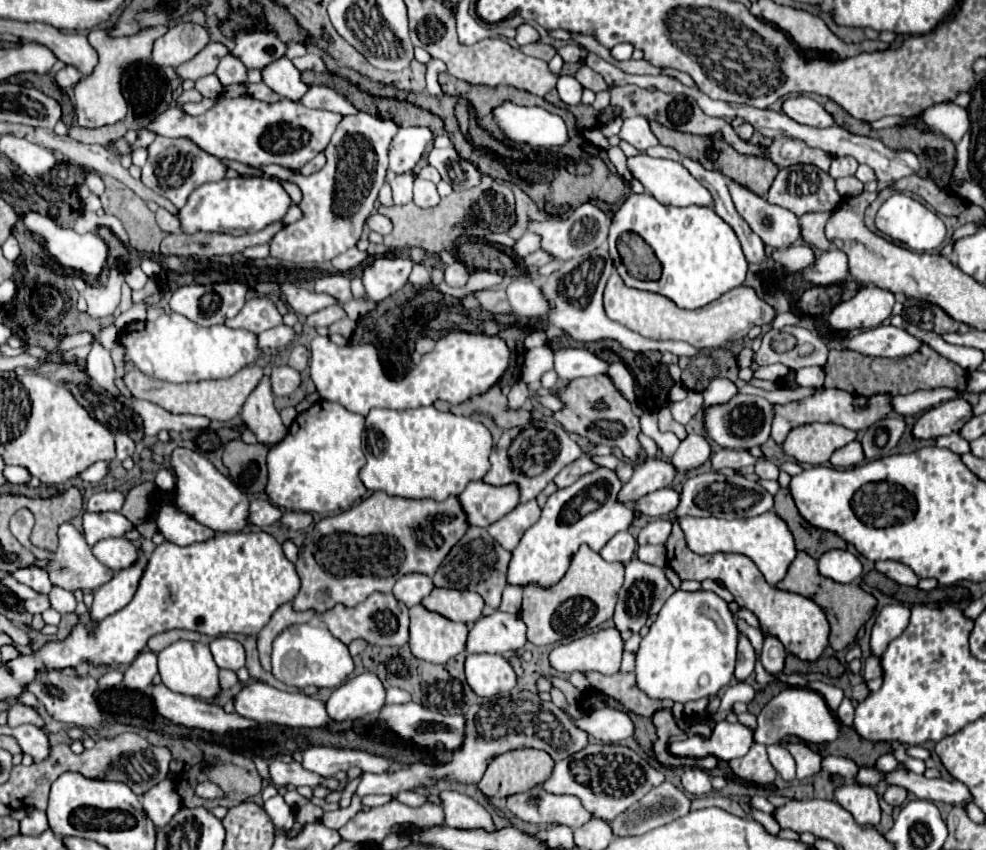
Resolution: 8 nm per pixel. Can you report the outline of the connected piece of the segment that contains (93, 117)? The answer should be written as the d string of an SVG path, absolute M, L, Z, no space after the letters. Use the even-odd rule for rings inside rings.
M157 26L153 30L143 30L141 34L127 36L127 38L109 38L107 30L93 30L89 34L91 46L99 52L99 64L95 66L91 76L81 78L81 82L75 86L75 104L77 104L77 118L79 126L85 128L99 128L105 124L115 124L127 114L127 102L121 94L121 70L125 70L125 62L133 60L149 60L153 44L159 36L167 32L167 26Z

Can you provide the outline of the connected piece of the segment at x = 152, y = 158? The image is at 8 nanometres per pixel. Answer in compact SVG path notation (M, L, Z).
M157 136L151 144L149 144L149 158L147 158L147 164L143 166L143 176L141 176L141 182L155 190L157 194L169 198L177 208L181 208L189 194L205 184L205 182L217 182L217 180L223 180L225 178L225 172L227 172L227 166L207 154L205 150L201 150L197 144L193 144L189 138L165 138L165 136Z

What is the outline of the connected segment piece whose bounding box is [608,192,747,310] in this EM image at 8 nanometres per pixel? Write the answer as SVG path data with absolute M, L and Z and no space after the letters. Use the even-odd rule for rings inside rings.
M631 194L621 208L615 212L608 235L609 254L611 260L623 278L623 282L637 290L657 292L673 300L679 308L695 310L701 308L725 292L743 284L747 274L747 260L741 250L739 238L733 228L719 218L713 208L707 206L665 206L657 202L651 194ZM623 232L637 232L643 240L655 250L655 256L663 264L663 276L657 282L639 282L627 274L625 266L621 266L621 256L617 254L615 242Z

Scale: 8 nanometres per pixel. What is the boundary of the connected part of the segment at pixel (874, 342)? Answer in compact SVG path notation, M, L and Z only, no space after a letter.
M881 324L877 328L859 332L851 338L839 340L845 348L855 350L865 356L885 356L885 358L899 358L905 354L913 354L919 350L921 340L905 332L903 328Z

